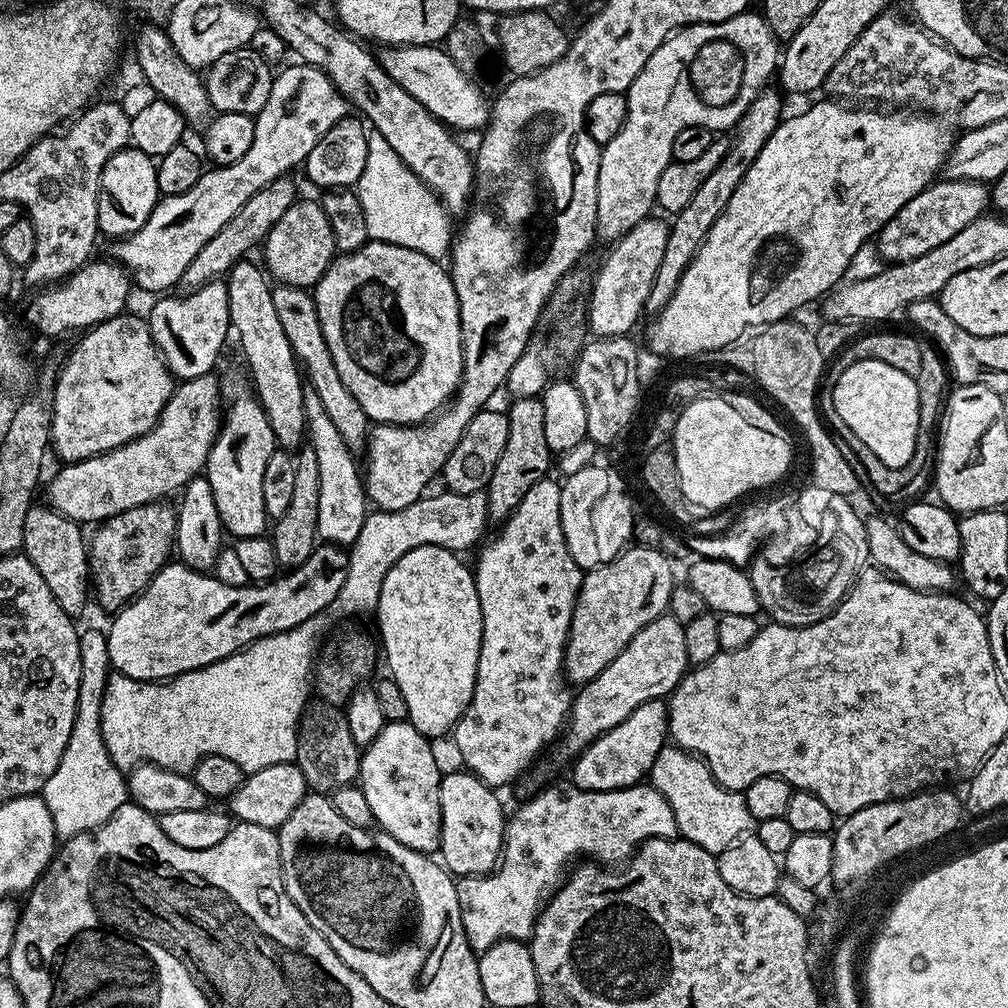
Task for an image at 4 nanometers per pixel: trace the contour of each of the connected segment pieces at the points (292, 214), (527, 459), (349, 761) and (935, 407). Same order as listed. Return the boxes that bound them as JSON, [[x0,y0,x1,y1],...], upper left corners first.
[[262,199,337,290],[487,397,554,522],[296,702,361,794],[818,342,950,506]]

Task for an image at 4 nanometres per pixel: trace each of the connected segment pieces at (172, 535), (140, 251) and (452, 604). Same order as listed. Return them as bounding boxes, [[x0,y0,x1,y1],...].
[[90,502,176,614],[111,62,350,294],[374,546,484,738]]

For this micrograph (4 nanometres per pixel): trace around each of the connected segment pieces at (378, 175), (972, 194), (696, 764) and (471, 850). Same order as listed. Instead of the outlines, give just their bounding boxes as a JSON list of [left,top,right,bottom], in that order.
[[354,130,454,262],[878,179,990,264],[650,746,754,854],[438,770,506,877]]

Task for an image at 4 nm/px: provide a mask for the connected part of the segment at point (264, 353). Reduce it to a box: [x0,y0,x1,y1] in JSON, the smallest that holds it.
[226,258,306,450]

